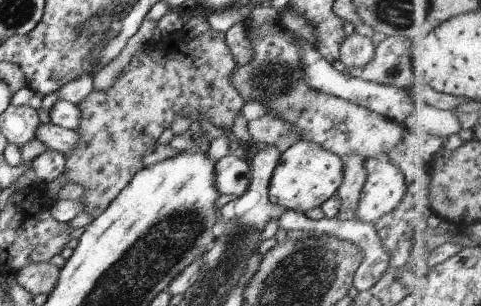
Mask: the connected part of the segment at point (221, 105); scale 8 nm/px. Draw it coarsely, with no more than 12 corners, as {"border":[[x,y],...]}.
{"border":[[225,33],[146,44],[77,106],[66,181],[96,218],[175,118],[228,135]]}

